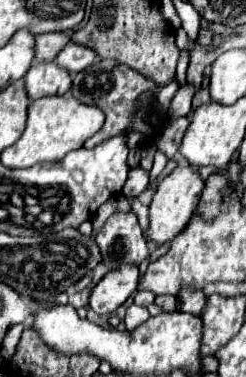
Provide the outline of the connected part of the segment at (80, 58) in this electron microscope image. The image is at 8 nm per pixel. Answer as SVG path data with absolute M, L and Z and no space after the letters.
M67 43L67 47L57 55L55 63L63 69L67 69L71 75L87 69L89 65L93 65L95 61L95 51L89 51L87 47L75 45L75 43Z

